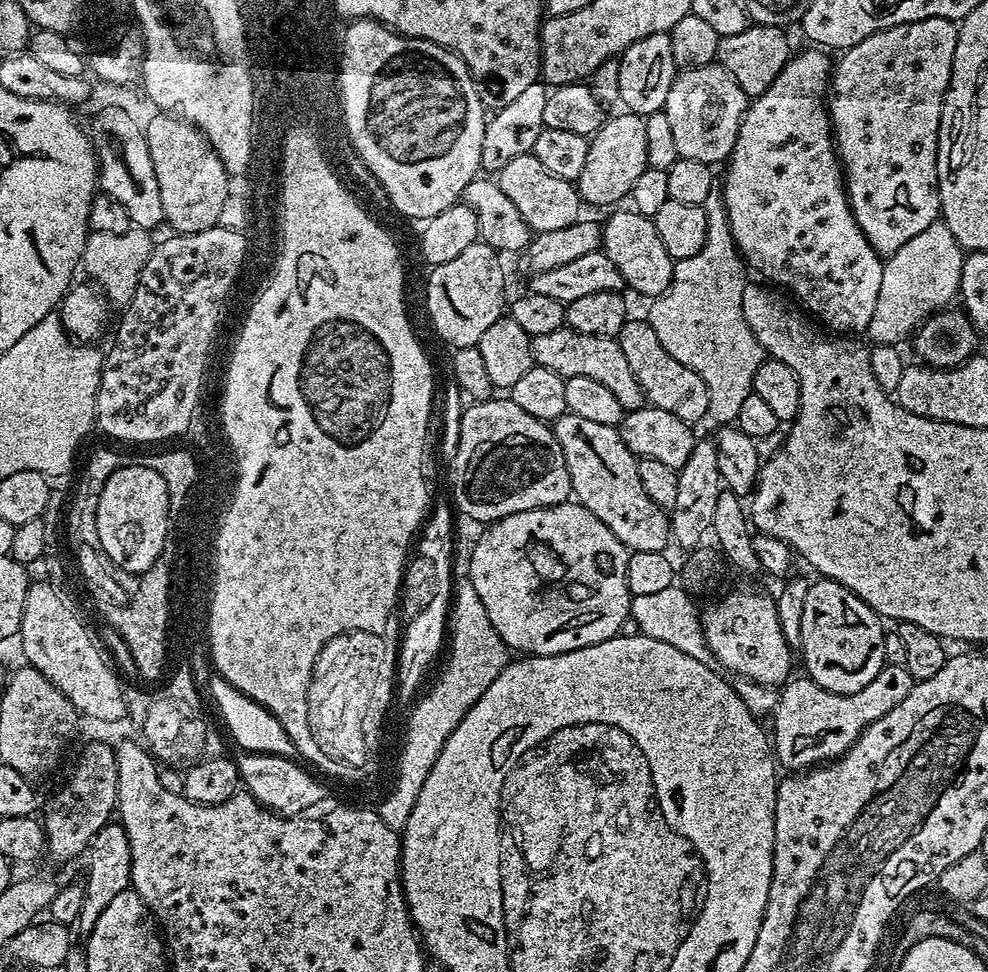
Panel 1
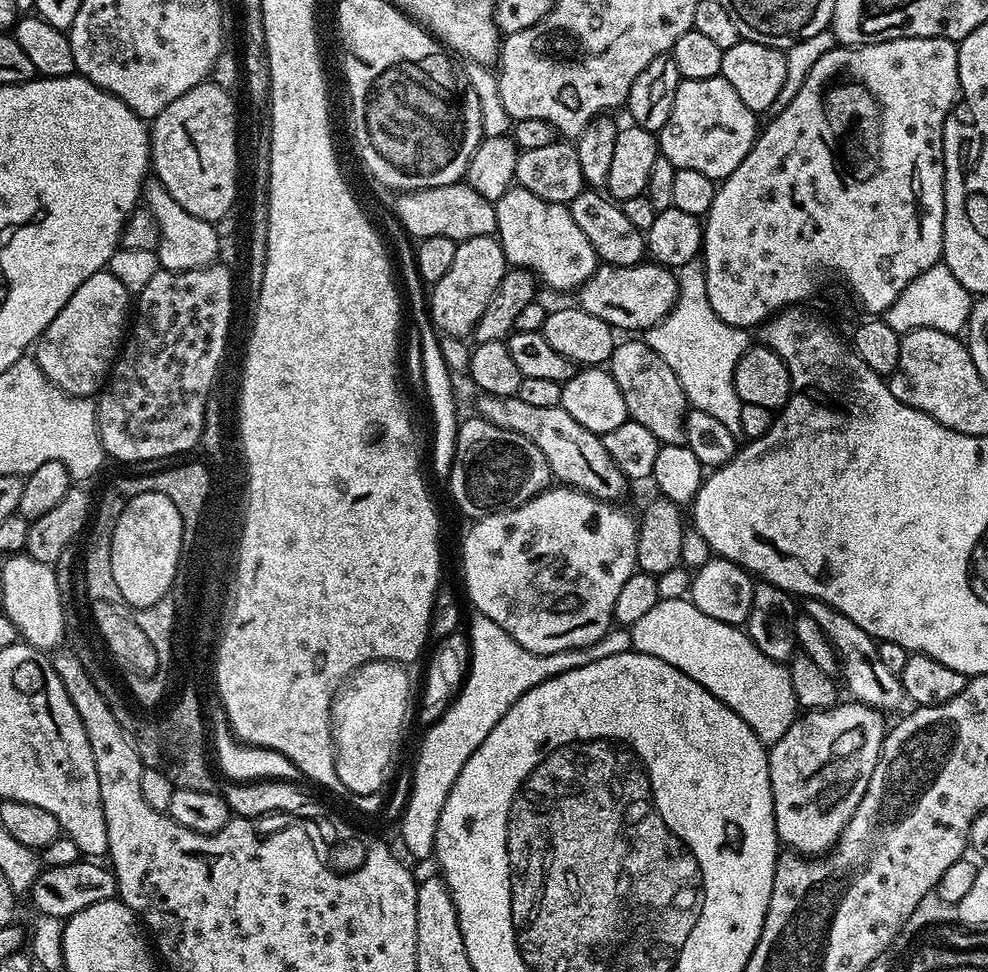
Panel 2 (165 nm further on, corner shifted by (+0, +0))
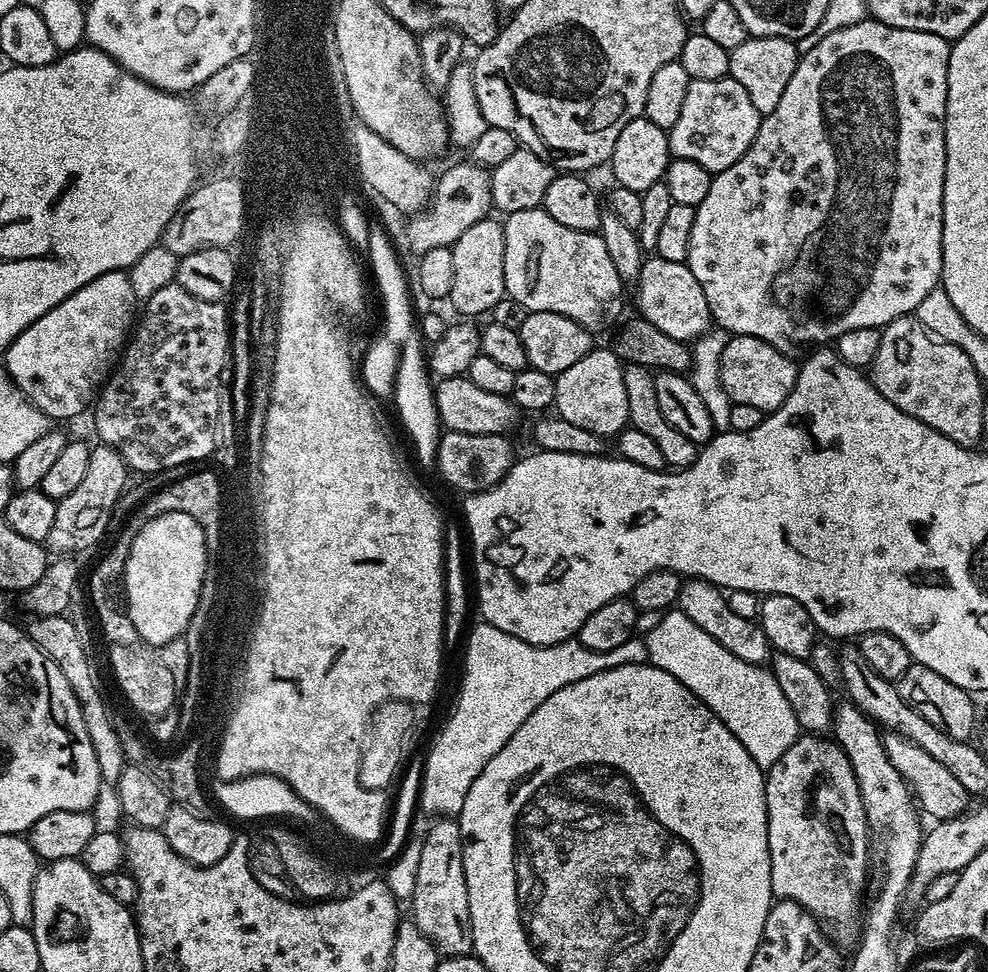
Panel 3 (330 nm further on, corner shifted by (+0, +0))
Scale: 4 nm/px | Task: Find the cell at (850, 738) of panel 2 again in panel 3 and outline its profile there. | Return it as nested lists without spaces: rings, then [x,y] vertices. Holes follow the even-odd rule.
[[[801,734],[797,736],[796,741],[774,762],[774,766],[767,769],[764,777],[764,793],[766,794],[766,814],[768,815],[768,849],[770,850],[770,886],[772,894],[776,900],[792,900],[798,902],[807,909],[816,919],[827,922],[833,926],[831,928],[831,937],[833,941],[840,946],[844,944],[853,945],[860,934],[860,917],[862,906],[860,904],[864,896],[864,883],[868,880],[868,852],[870,853],[869,832],[867,826],[866,812],[863,810],[862,795],[859,794],[858,781],[854,770],[847,758],[847,754],[836,743],[835,739],[825,738],[820,734]]]

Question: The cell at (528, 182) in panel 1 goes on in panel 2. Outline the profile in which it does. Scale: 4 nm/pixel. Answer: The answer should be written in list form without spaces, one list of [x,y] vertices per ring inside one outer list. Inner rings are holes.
[[[519,186],[509,188],[502,198],[495,202],[496,206],[496,230],[495,235],[500,241],[504,257],[509,265],[514,268],[524,268],[531,272],[541,285],[553,288],[556,292],[568,292],[578,290],[594,274],[598,266],[598,257],[594,246],[590,246],[590,238],[574,226],[574,218],[570,214],[567,204],[555,204],[538,198],[538,194],[530,194],[530,190]]]

